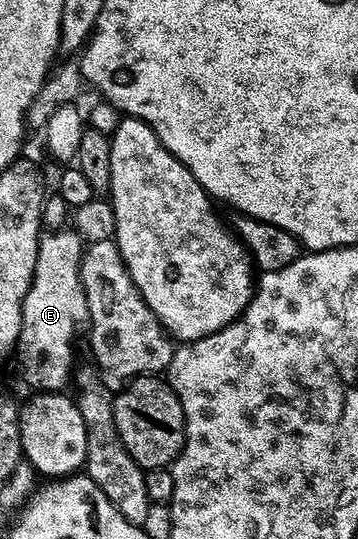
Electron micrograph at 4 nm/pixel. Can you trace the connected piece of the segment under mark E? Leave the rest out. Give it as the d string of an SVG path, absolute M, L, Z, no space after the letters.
M67 227L48 232L39 238L37 267L29 291L23 300L23 326L17 346L17 358L19 357L19 369L29 384L47 381L41 385L44 393L56 392L57 385L51 381L67 381L71 377L71 364L75 361L74 355L71 354L71 344L75 341L75 324L78 323L79 313L81 317L81 310L85 305L83 284L79 278L79 262L83 259L84 248L84 239Z

